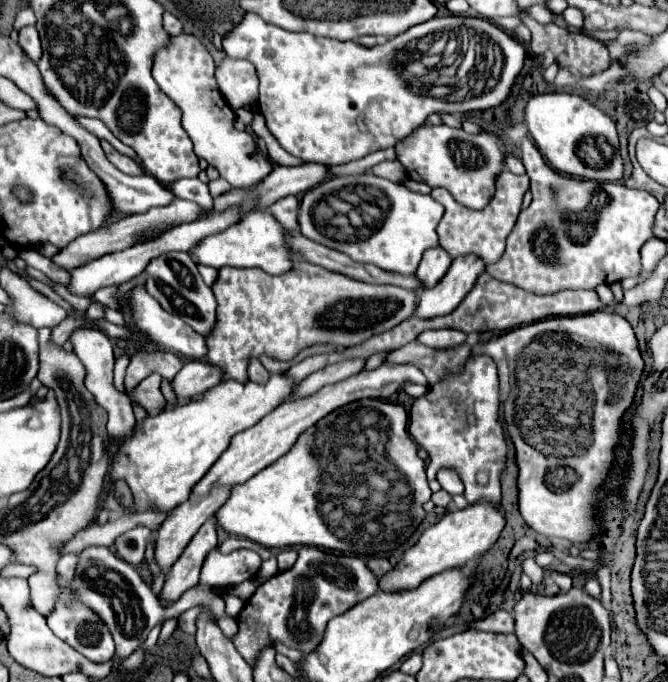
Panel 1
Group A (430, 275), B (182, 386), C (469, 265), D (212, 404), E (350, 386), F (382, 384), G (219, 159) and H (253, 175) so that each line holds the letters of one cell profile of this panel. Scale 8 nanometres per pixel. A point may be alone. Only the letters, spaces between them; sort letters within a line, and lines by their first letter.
A
B
C
D
E F
G H

